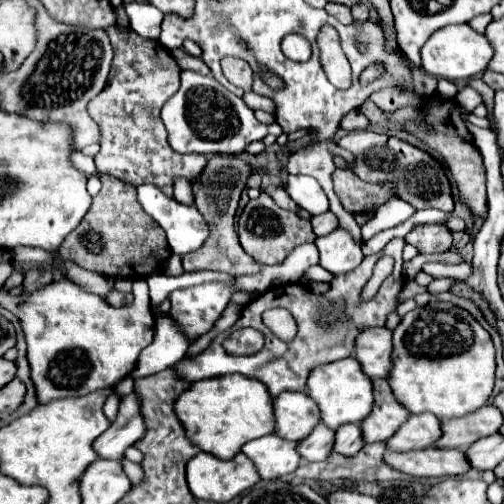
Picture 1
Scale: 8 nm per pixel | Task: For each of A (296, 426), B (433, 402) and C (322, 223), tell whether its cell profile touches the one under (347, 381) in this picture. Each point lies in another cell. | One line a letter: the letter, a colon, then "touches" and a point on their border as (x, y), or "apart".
A: touches (315, 404)
B: apart
C: apart

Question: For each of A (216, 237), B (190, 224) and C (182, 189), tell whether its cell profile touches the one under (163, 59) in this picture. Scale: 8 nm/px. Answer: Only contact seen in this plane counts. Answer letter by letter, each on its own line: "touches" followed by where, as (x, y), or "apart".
A: touches (202, 170)
B: touches (158, 187)
C: touches (174, 182)

